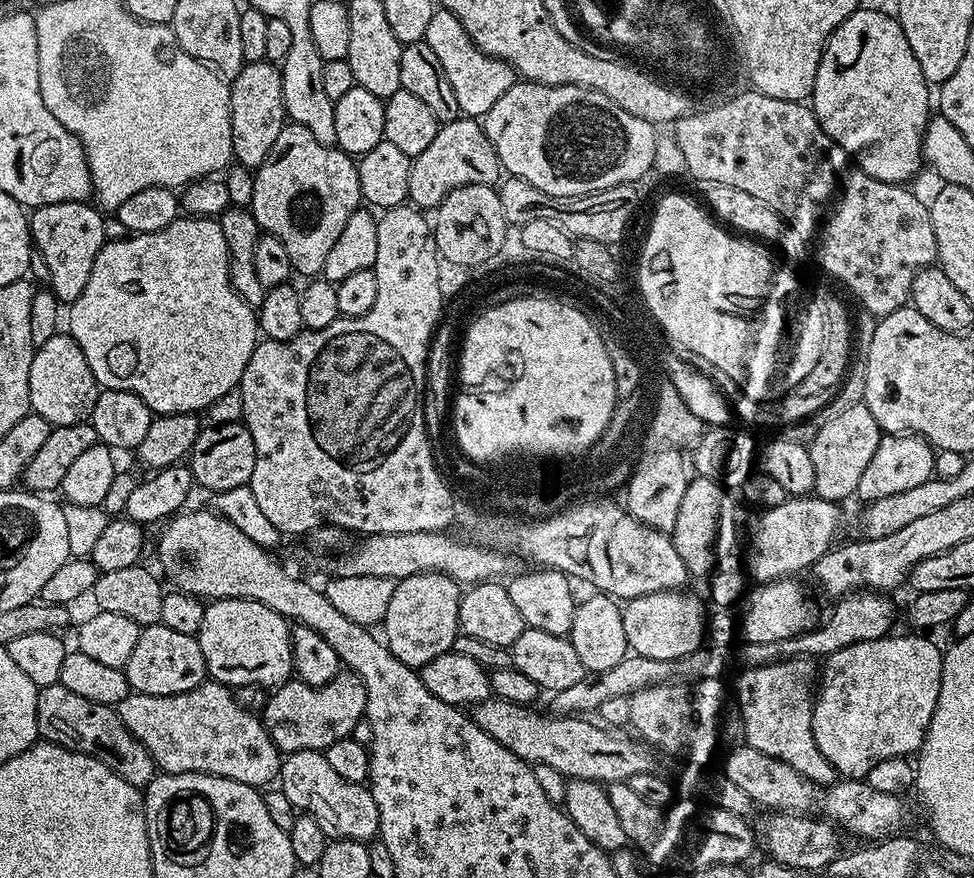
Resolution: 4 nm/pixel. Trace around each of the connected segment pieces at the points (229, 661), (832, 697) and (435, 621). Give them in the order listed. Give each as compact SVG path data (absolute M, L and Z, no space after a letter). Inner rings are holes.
M214 600L205 607L198 633L208 676L217 684L275 690L293 679L292 628L289 621L257 600Z
M896 635L846 646L823 661L818 699L812 709L814 742L818 742L818 750L822 750L826 762L830 762L841 777L850 780L867 777L870 766L878 766L885 758L911 757L924 745L926 730L934 718L934 706L938 706L944 652L934 641L924 637L927 635Z
M419 572L405 580L396 581L394 595L382 621L382 639L389 650L406 666L419 670L426 662L434 662L438 654L453 651L452 644L460 632L458 606L461 585L441 572Z

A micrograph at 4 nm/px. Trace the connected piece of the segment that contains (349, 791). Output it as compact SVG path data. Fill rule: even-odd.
M323 751L287 753L280 762L278 788L301 813L314 817L320 829L333 840L368 842L379 833L378 806L374 806L372 789L364 784L346 782L346 778L342 778L330 767L330 762L326 762Z

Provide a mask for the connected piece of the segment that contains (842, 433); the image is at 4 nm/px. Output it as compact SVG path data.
M856 402L849 408L844 408L841 412L836 412L820 429L816 432L816 437L810 440L808 453L814 462L814 492L823 500L834 500L844 502L844 499L855 497L858 490L858 482L862 474L866 474L866 466L870 466L870 458L874 458L874 450L878 450L878 442L881 438L878 422L874 422L874 414L863 402Z

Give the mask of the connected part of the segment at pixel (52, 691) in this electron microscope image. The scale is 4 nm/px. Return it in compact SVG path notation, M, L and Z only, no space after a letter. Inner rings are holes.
M51 684L40 689L38 694L38 730L47 743L69 748L72 752L81 752L101 760L114 770L130 786L138 789L148 787L158 774L156 763L152 760L150 750L126 730L122 718L111 704L90 702L90 698L81 698L61 684Z

